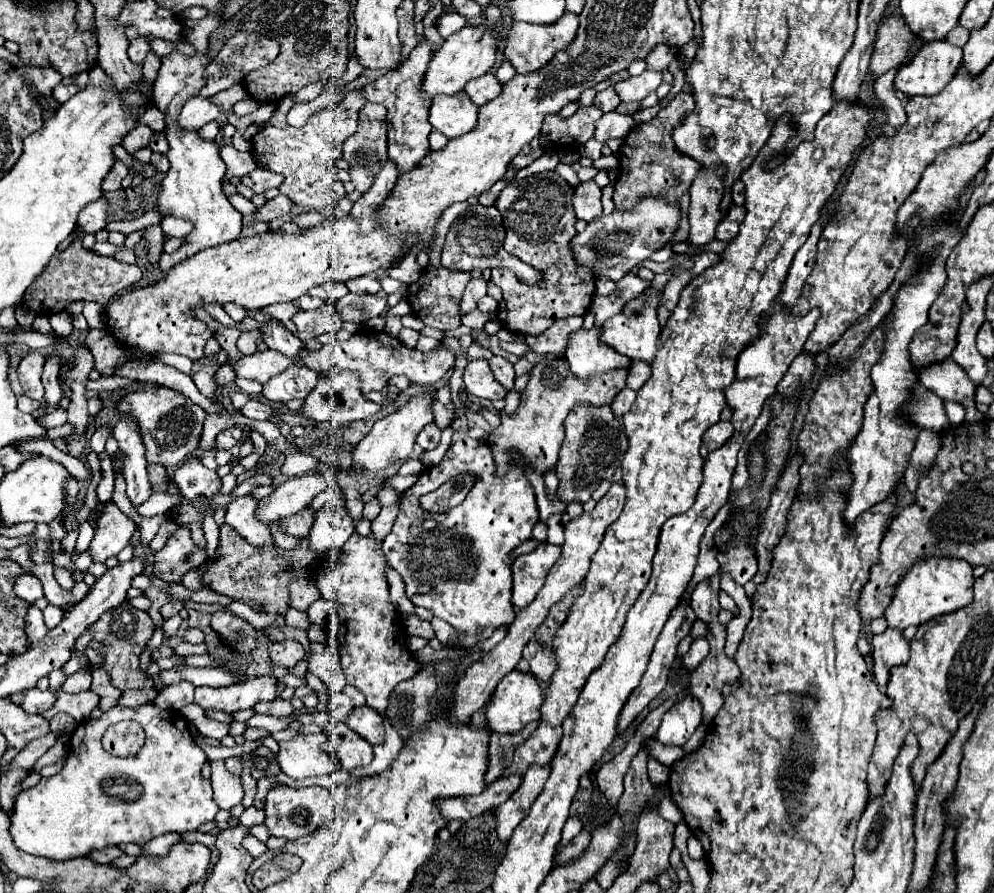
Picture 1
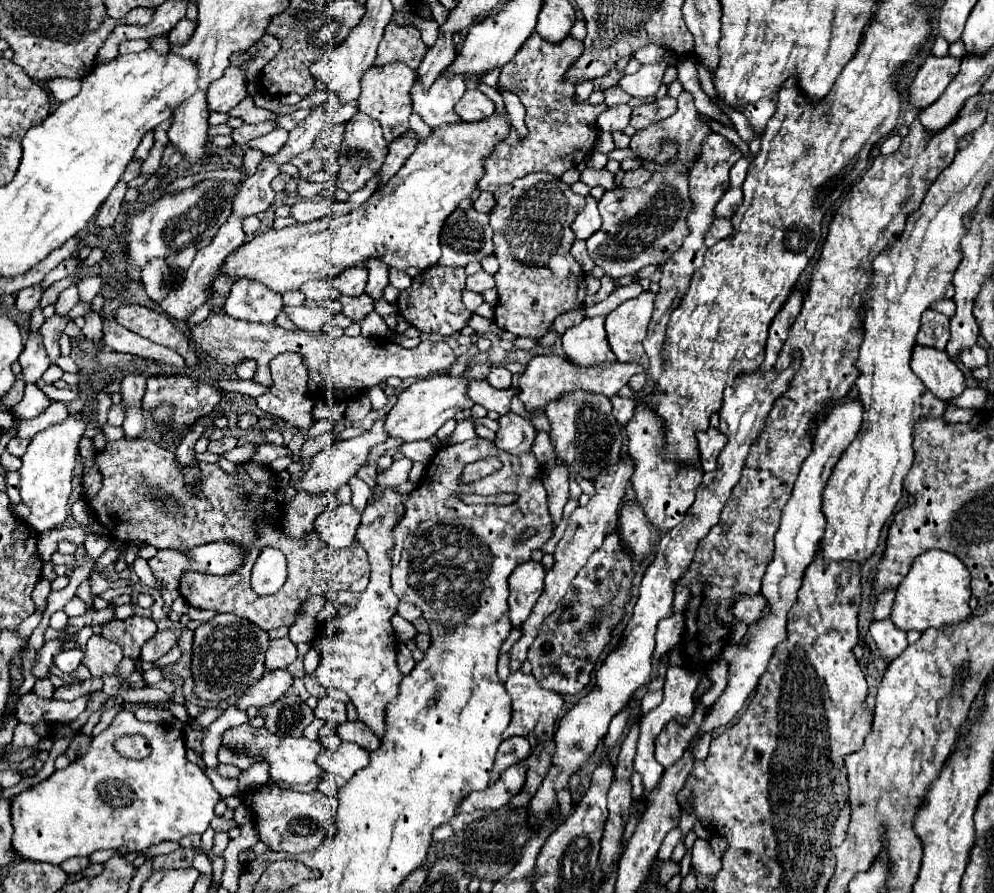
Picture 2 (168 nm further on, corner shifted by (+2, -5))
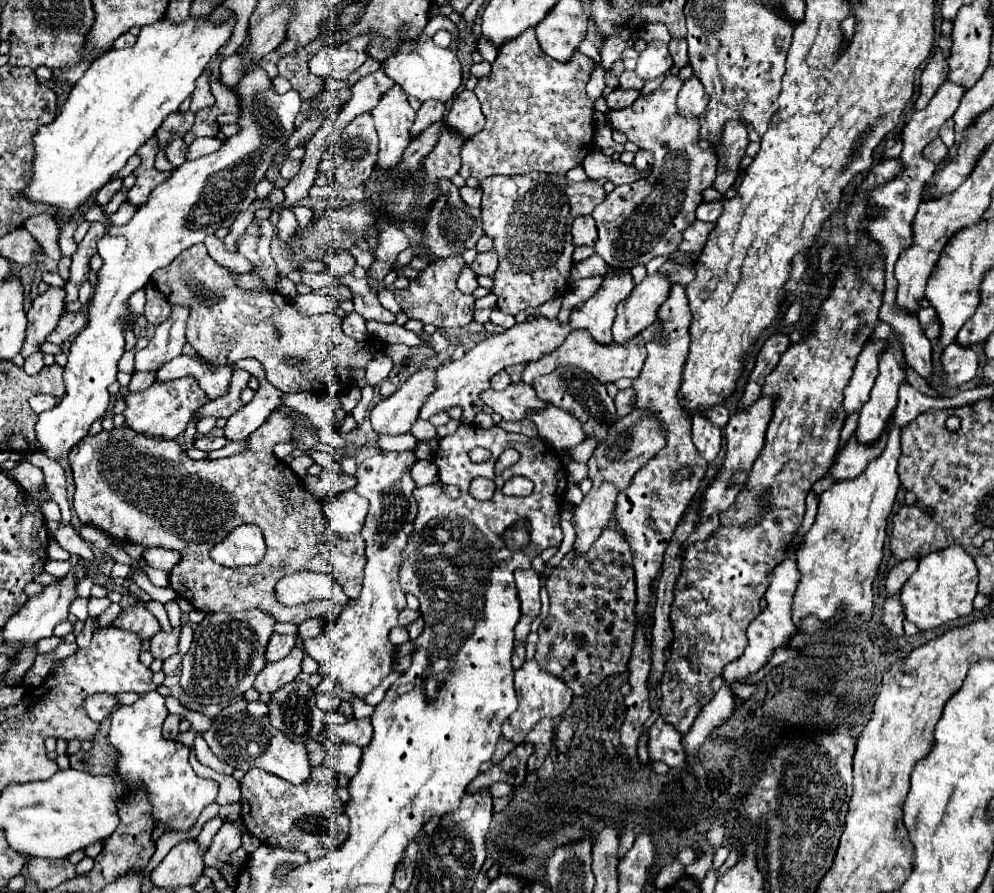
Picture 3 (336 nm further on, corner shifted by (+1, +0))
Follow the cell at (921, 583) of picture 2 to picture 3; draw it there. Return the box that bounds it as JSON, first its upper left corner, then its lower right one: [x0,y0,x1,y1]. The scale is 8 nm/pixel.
[900,545,978,631]

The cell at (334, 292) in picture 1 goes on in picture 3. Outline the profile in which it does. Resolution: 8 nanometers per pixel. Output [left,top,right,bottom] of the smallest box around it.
[302,273,334,289]

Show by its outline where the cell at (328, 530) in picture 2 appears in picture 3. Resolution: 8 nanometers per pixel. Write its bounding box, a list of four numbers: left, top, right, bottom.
[322,489,368,535]

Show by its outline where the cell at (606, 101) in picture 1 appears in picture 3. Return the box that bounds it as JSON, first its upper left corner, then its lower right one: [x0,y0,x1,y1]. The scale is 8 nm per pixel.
[620,69,644,89]

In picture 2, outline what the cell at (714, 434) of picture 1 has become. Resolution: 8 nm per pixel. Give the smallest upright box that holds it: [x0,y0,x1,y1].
[697,428,727,472]

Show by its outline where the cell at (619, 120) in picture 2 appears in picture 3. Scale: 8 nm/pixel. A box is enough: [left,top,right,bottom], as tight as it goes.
[608,89,640,109]

